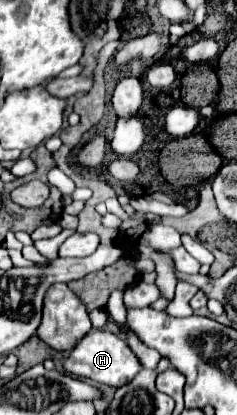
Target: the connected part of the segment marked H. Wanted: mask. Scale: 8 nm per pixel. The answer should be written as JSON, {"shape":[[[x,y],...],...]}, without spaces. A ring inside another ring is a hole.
{"shape":[[[90,330],[72,350],[72,356],[66,359],[64,368],[72,376],[82,376],[92,382],[102,382],[118,388],[128,384],[140,372],[142,366],[134,352],[130,350],[130,346],[120,336],[112,334],[110,330]]]}

